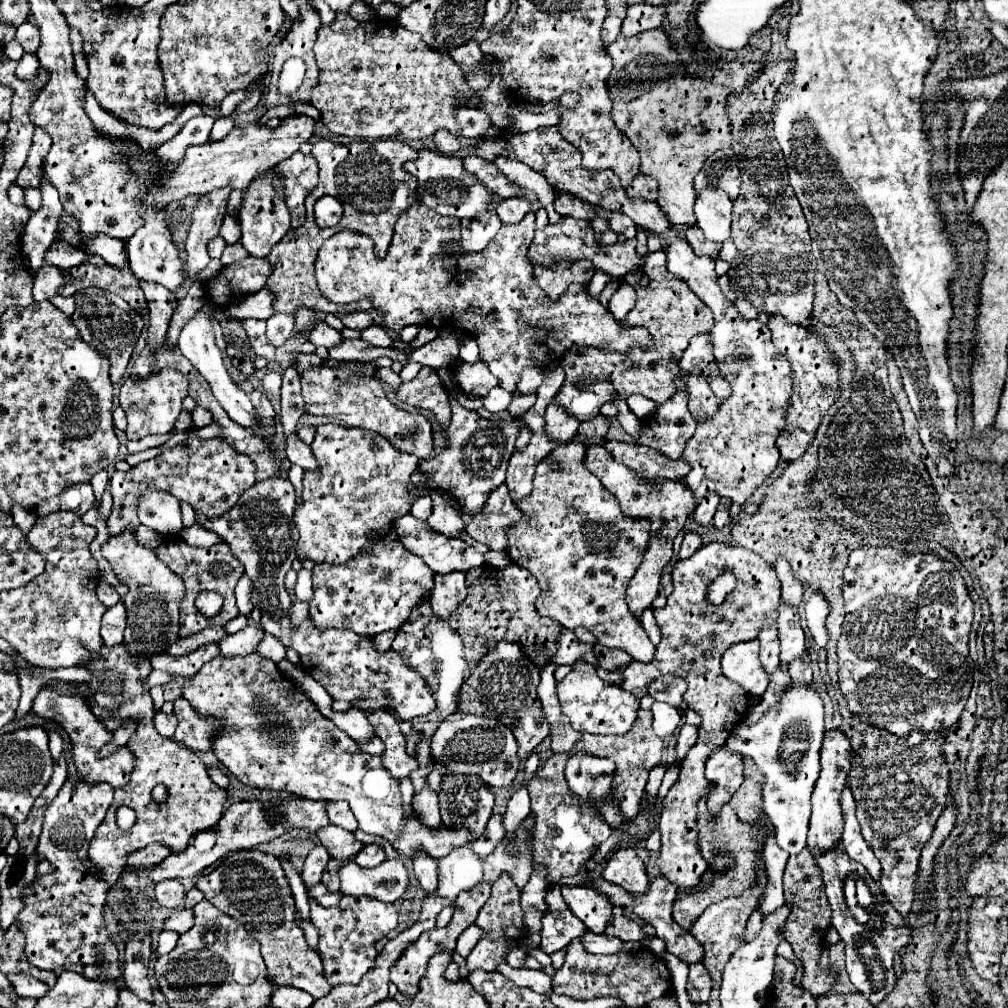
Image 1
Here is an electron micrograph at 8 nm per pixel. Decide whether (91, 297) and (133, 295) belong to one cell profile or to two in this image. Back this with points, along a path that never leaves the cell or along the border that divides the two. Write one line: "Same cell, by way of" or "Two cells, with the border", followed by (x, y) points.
Two cells, with the border (60, 294), (62, 296), (71, 296), (78, 290), (84, 290), (87, 287), (98, 287), (122, 297), (128, 306), (139, 311)

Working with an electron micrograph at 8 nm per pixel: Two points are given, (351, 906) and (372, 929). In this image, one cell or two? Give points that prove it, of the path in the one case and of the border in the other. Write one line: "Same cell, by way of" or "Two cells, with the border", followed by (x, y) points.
Same cell, by way of (355, 908), (364, 921)

